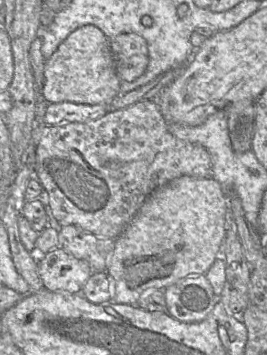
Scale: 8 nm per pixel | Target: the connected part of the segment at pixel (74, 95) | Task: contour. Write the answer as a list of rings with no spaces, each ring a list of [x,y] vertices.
[[[83,25],[73,32],[59,45],[57,50],[45,62],[44,84],[40,96],[49,103],[72,102],[88,105],[109,104],[120,93],[119,78],[109,39],[95,25]]]

